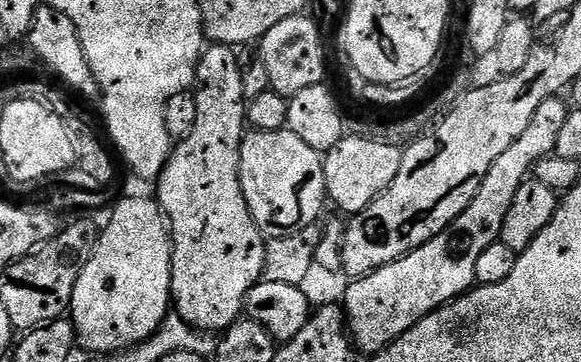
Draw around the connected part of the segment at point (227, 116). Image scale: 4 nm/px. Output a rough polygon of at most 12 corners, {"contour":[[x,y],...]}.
{"contour":[[213,43],[155,200],[171,305],[220,334],[265,276],[239,179],[243,65]]}

